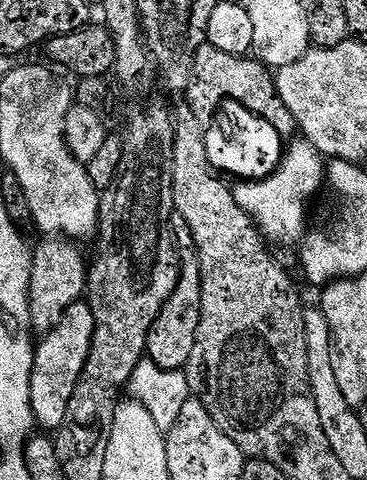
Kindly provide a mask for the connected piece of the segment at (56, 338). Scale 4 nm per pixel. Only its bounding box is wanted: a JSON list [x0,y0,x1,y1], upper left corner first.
[29,300,99,431]

